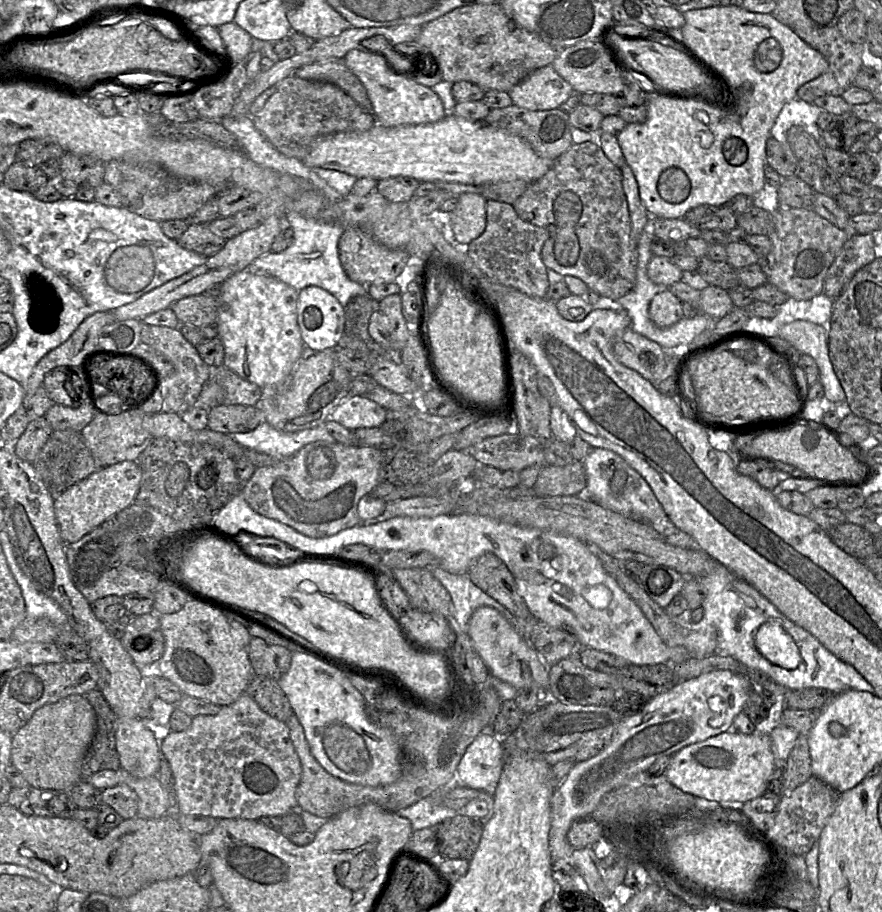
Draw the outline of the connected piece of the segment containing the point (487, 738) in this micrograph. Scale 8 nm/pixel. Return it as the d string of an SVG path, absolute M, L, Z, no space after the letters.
M492 731L479 734L466 748L456 768L456 778L465 787L479 789L494 794L504 764L501 738Z

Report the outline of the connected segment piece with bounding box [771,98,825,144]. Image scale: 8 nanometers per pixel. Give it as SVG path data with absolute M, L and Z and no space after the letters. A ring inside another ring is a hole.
M795 98L788 102L779 113L771 129L771 137L779 142L786 141L786 133L792 126L800 126L822 144L822 131L817 126L822 111L813 103Z

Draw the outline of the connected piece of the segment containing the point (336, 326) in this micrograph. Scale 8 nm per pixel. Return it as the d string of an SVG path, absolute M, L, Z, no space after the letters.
M308 286L299 291L297 320L303 343L316 352L337 349L345 325L345 307L326 290Z

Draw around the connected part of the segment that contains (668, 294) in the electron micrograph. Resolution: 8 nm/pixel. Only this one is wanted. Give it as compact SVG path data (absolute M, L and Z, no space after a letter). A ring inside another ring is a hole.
M661 288L650 302L649 318L659 328L672 326L683 318L682 301L668 288Z

